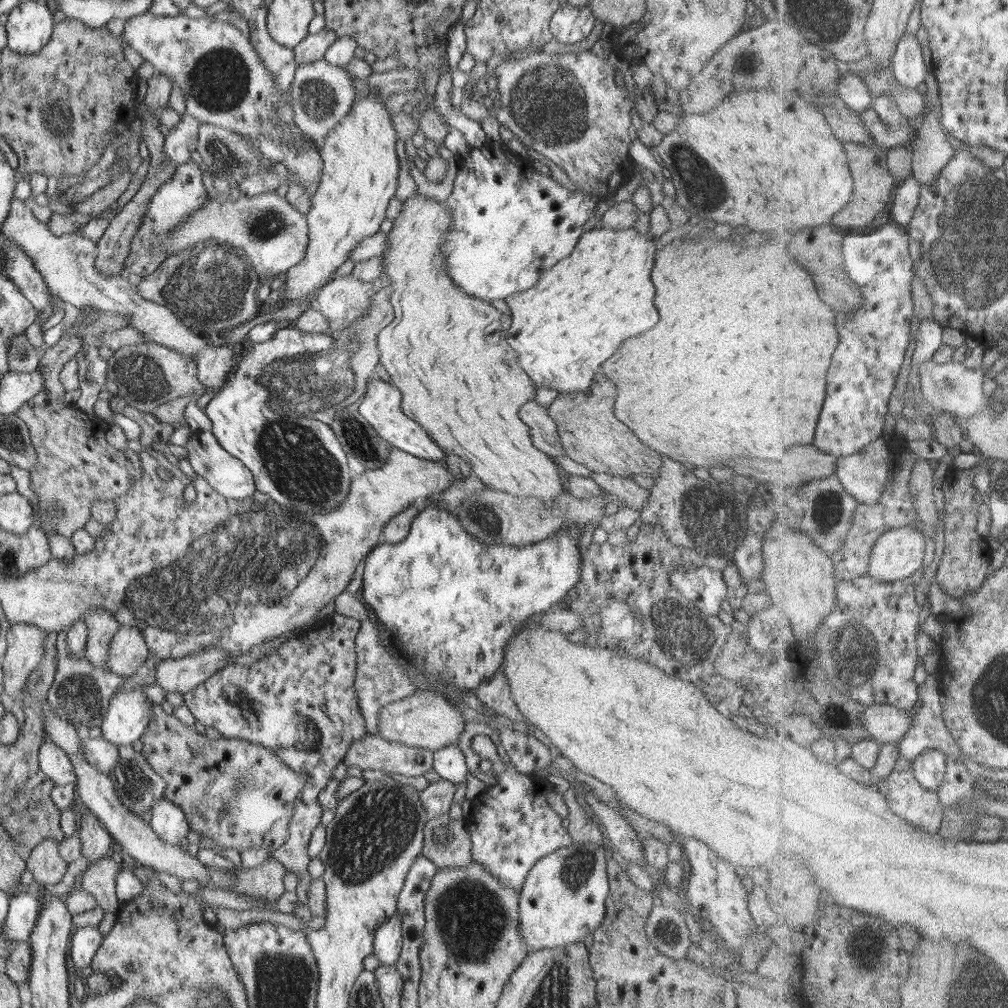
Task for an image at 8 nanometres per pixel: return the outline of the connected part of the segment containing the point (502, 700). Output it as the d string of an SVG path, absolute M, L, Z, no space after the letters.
M500 668L494 675L483 680L476 688L475 695L486 706L493 708L498 716L506 716L512 721L528 722L517 709L511 695L510 683Z

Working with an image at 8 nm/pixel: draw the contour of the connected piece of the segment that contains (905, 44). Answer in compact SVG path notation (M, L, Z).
M906 34L893 58L893 78L897 83L916 89L928 83L931 71L928 71L926 52L918 36Z

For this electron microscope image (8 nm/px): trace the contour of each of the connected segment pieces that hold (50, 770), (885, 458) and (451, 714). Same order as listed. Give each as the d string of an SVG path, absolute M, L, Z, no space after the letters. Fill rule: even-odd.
M50 738L39 747L38 764L40 770L55 782L55 786L77 782L74 765L68 755Z
M882 437L856 454L842 456L837 475L846 489L866 505L880 505L890 484L888 440Z
M429 686L427 690L417 690L403 699L388 703L379 712L378 735L386 740L401 742L409 747L428 748L436 752L445 746L459 744L466 728L466 720L462 712L446 698L446 693Z

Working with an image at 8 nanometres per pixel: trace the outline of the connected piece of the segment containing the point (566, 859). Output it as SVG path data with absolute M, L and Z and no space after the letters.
M584 839L547 854L530 869L519 896L521 937L529 952L584 941L601 925L610 890L606 851L603 844Z

